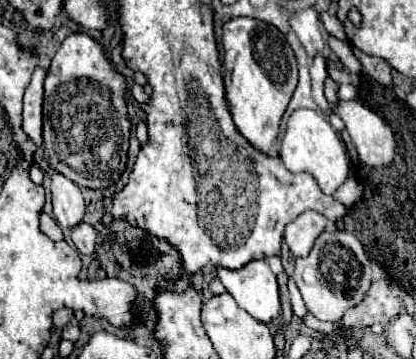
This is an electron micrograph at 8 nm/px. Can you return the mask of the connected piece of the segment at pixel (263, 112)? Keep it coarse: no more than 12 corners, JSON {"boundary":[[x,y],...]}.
{"boundary":[[223,25],[223,83],[237,131],[271,155],[297,87],[285,35]]}

